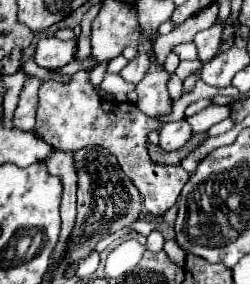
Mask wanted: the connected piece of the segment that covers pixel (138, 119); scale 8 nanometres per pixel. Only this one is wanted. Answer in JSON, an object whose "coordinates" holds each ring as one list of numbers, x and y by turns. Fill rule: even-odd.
{"coordinates":[[76,73,68,85,44,81,38,91,38,113,34,133,48,145,60,151,82,149,82,139,86,145,102,145,118,159,122,171,138,187,144,207,150,215,164,215,178,199,182,187,190,175,182,167,154,163,148,155,148,133,160,131,162,123,154,117,146,117,138,111,134,103,118,103,102,99,94,87,88,83,88,73]]}

